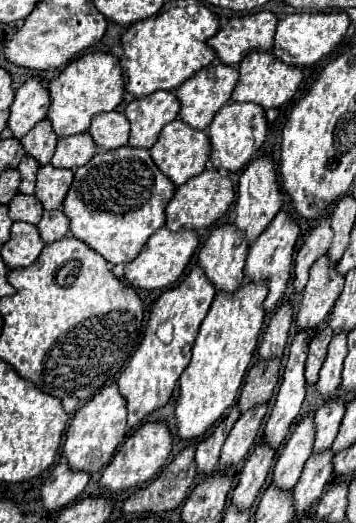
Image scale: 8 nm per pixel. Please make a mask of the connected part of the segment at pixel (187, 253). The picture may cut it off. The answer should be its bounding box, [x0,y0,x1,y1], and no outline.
[124,226,198,290]

